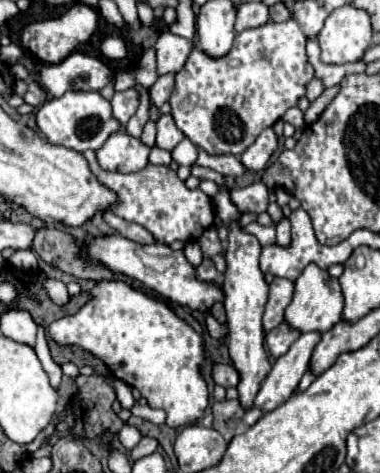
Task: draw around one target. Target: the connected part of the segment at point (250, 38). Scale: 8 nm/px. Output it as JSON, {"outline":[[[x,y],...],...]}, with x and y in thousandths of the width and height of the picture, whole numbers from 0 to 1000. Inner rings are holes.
{"outline":[[[761,40],[645,61],[618,78],[613,104],[582,125],[555,125],[534,108],[508,104],[487,142],[461,163],[461,188],[445,209],[461,264],[503,302],[534,311],[550,328],[634,328],[692,273],[718,268],[718,260],[803,201],[803,180],[824,167],[824,142],[803,116],[803,87],[808,78],[782,44]]]}

